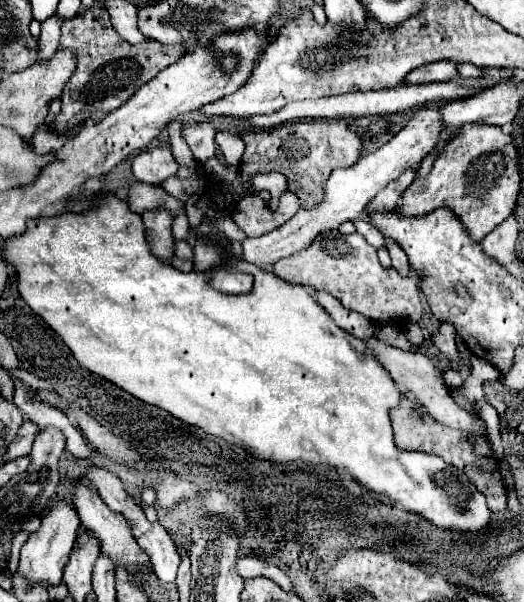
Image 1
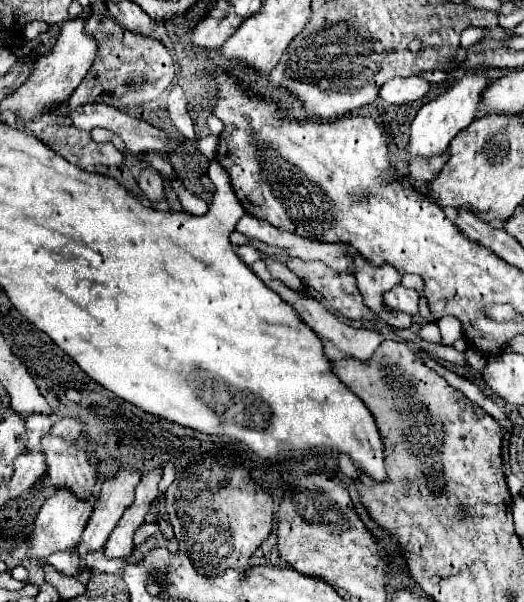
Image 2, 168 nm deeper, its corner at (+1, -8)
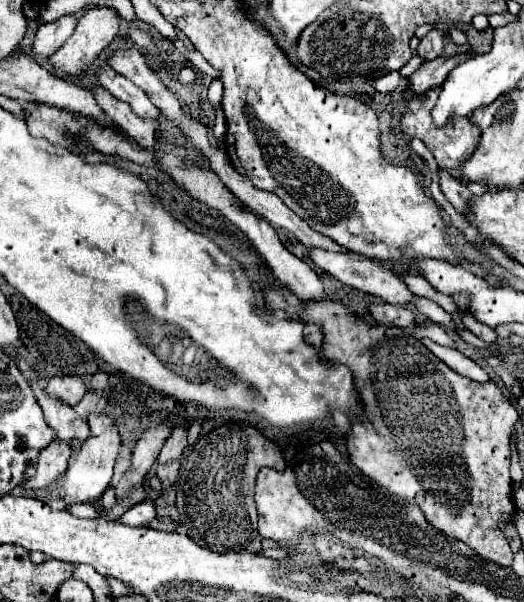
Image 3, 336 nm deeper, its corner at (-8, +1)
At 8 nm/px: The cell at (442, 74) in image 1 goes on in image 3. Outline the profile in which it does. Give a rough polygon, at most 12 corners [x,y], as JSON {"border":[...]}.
{"border":[[388,72],[374,82],[378,92],[394,92],[400,72]]}

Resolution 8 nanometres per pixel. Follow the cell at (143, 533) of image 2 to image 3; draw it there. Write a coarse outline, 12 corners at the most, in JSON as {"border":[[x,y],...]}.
{"border":[[144,500],[122,514],[130,526],[148,526],[154,514],[152,500]]}

